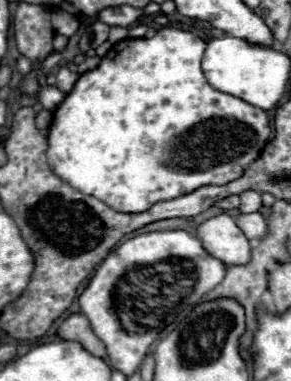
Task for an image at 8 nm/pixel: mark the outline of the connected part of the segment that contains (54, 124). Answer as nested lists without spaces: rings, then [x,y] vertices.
[[[163,27],[151,39],[123,39],[123,41],[115,43],[95,69],[83,73],[77,79],[75,87],[65,95],[63,103],[55,109],[53,121],[51,121],[51,127],[47,133],[47,145],[49,145],[47,147],[47,165],[51,167],[51,171],[55,175],[59,175],[59,179],[69,183],[73,189],[93,195],[99,201],[107,203],[111,209],[123,211],[123,213],[143,213],[159,201],[187,195],[203,185],[225,185],[233,179],[239,179],[243,175],[243,169],[259,157],[259,153],[263,151],[263,147],[271,135],[269,117],[263,109],[253,107],[253,105],[245,103],[243,99],[237,99],[233,95],[213,89],[201,71],[203,51],[205,51],[205,41],[199,35],[195,35],[191,31],[175,29],[175,27]]]

